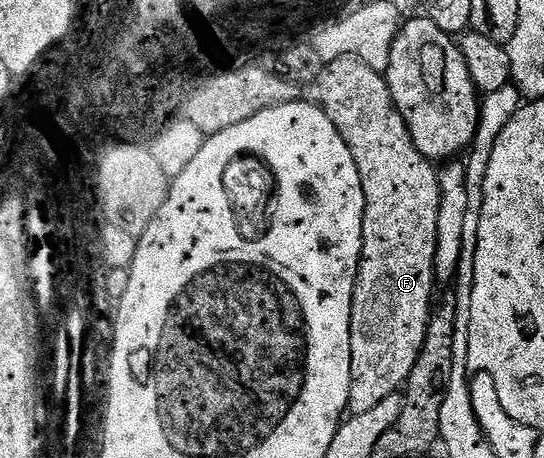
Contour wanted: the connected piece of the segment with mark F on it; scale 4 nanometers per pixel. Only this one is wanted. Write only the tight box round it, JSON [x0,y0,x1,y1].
[315,55,440,415]

